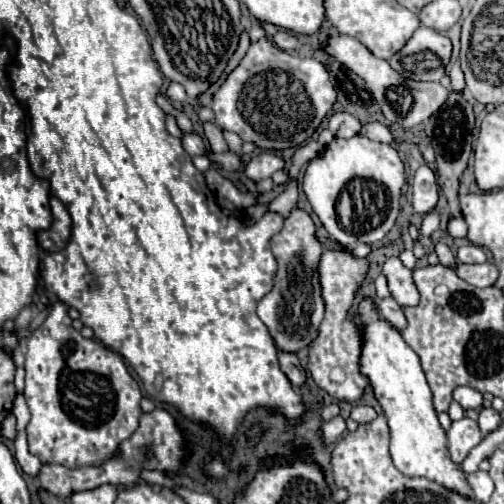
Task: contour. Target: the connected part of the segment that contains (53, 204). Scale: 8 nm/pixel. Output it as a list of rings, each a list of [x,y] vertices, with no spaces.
[[[50,196],[50,212],[52,212],[50,228],[40,230],[36,238],[44,250],[58,250],[58,246],[64,246],[66,238],[70,236],[70,214],[66,214],[66,206],[62,206],[62,202],[54,196]]]

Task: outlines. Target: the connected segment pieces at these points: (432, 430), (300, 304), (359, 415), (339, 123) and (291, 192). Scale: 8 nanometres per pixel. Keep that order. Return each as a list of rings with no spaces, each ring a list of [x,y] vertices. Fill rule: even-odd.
[[[370,298],[358,304],[358,324],[364,330],[364,346],[360,368],[368,376],[374,394],[388,418],[390,426],[390,454],[398,470],[406,476],[424,476],[430,478],[448,490],[472,496],[472,490],[462,474],[460,466],[450,460],[446,450],[446,432],[442,430],[438,416],[432,406],[432,392],[422,374],[422,366],[414,350],[404,342],[402,334],[392,328],[386,320],[380,318],[376,306]]]
[[[294,208],[284,220],[280,234],[272,238],[272,252],[278,260],[278,276],[274,280],[274,290],[258,304],[258,316],[268,326],[276,346],[296,354],[314,340],[314,334],[318,334],[324,310],[322,294],[318,290],[318,258],[322,254],[322,244],[316,238],[314,220],[310,214]]]
[[[354,406],[350,412],[350,418],[356,420],[358,424],[366,424],[376,418],[376,410],[372,406]]]
[[[336,112],[328,120],[328,128],[338,138],[352,138],[352,136],[356,136],[360,132],[362,124],[354,116],[350,116],[346,112]]]
[[[292,180],[292,182],[288,184],[288,188],[286,188],[278,198],[274,198],[274,200],[268,204],[268,210],[280,214],[282,218],[286,218],[286,216],[290,214],[290,210],[296,206],[296,200],[298,200],[296,180]]]

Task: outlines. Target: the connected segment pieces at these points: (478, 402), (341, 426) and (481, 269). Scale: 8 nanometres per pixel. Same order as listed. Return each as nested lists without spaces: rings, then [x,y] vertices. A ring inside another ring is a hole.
[[[460,386],[460,388],[456,388],[454,390],[454,400],[464,408],[464,410],[468,410],[468,408],[480,408],[482,406],[482,394],[478,392],[478,390],[474,390],[474,388],[468,388],[468,386]]]
[[[336,416],[334,420],[326,422],[326,426],[320,428],[322,438],[324,438],[324,444],[334,444],[344,430],[346,430],[346,424],[344,424],[344,418],[342,416]],[[324,432],[326,432],[326,436],[324,436]]]
[[[484,262],[484,264],[458,264],[456,266],[456,274],[470,282],[472,286],[478,286],[478,288],[486,288],[486,286],[492,286],[498,278],[498,268],[492,264],[492,262]]]

